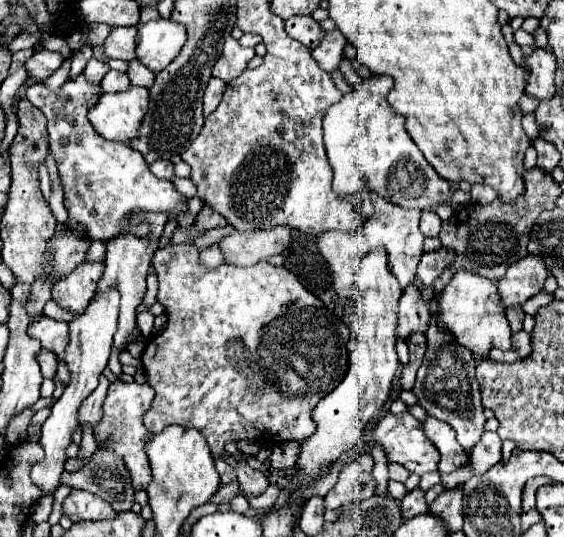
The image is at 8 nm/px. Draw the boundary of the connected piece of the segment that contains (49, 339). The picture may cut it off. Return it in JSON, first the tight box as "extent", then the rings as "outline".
{"extent":[29,316,69,356],"outline":[[[43,316],[39,322],[35,322],[29,328],[29,336],[37,338],[43,348],[47,348],[53,354],[61,356],[65,352],[65,348],[67,348],[69,326],[67,326],[67,322],[57,322],[53,318]]]}

